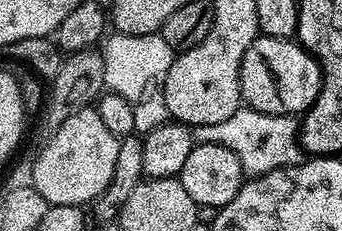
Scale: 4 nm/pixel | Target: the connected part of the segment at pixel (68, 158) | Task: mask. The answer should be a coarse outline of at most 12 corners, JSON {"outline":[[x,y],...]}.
{"outline":[[88,106],[40,150],[30,183],[48,205],[90,205],[120,137]]}

